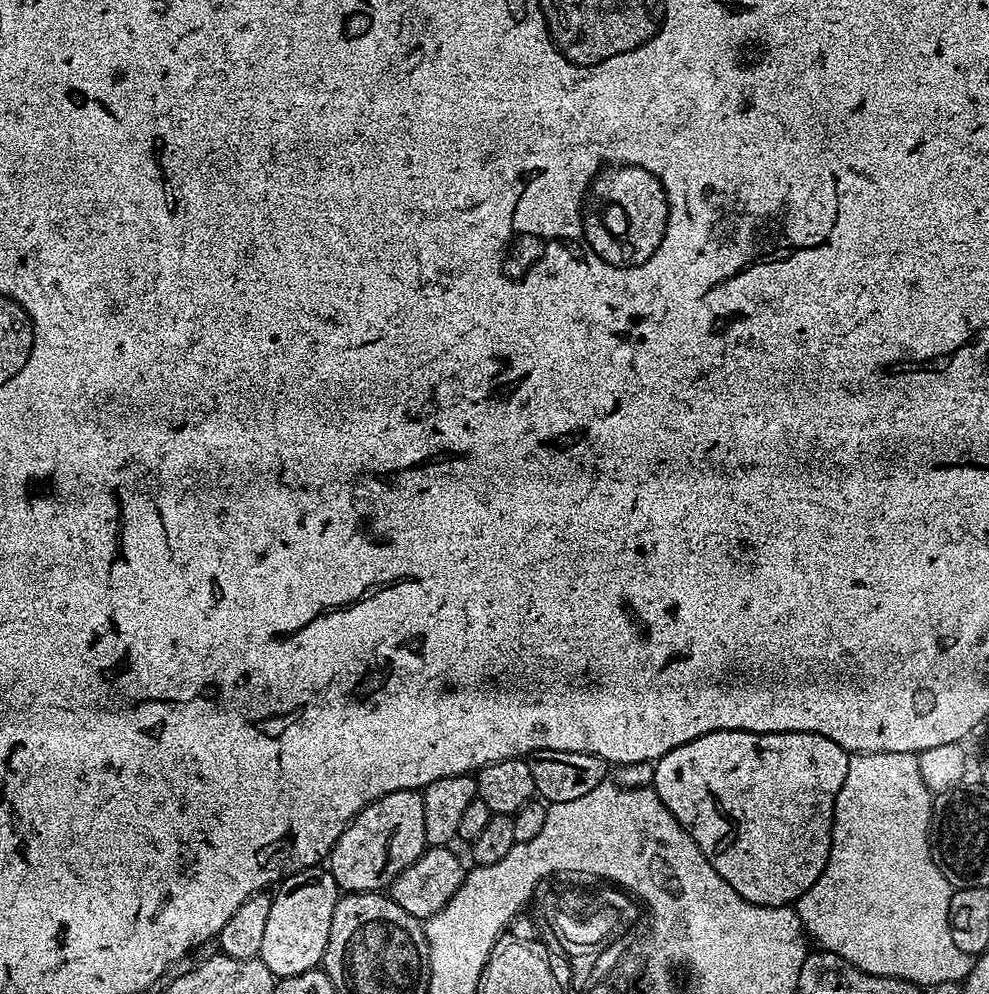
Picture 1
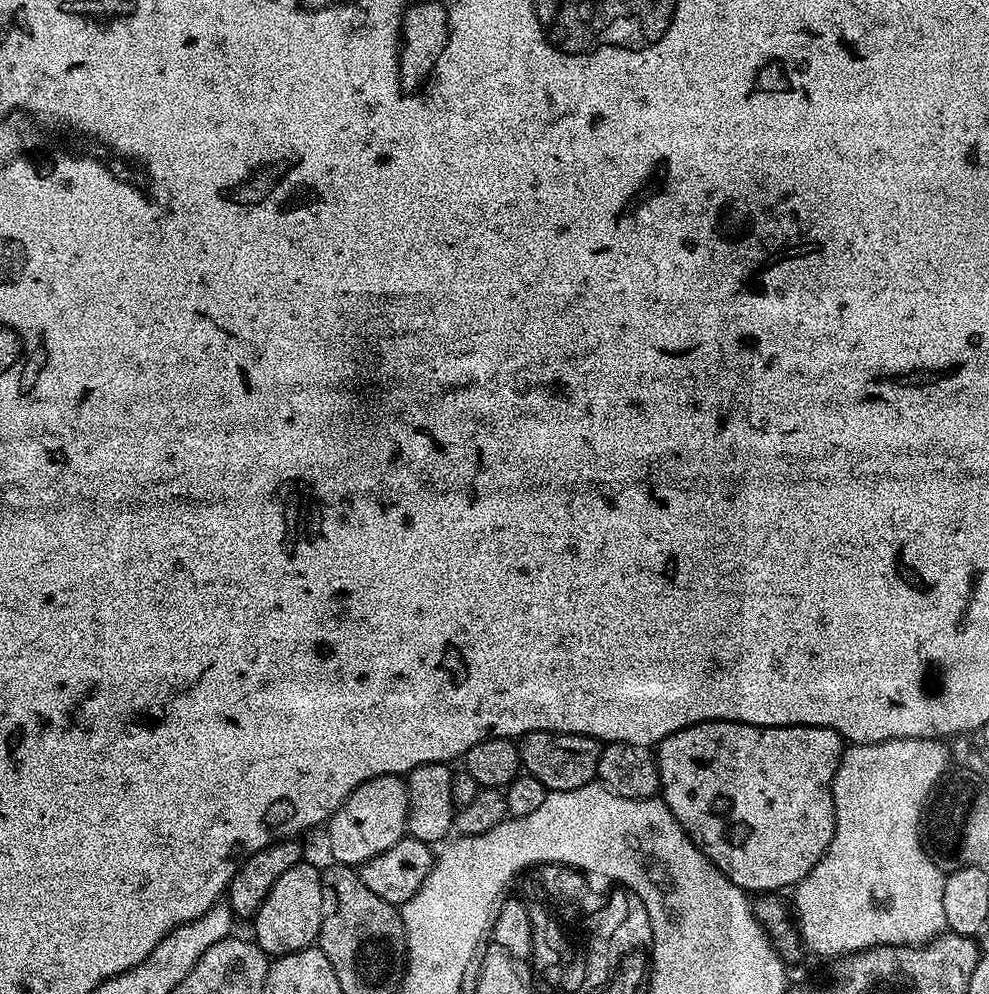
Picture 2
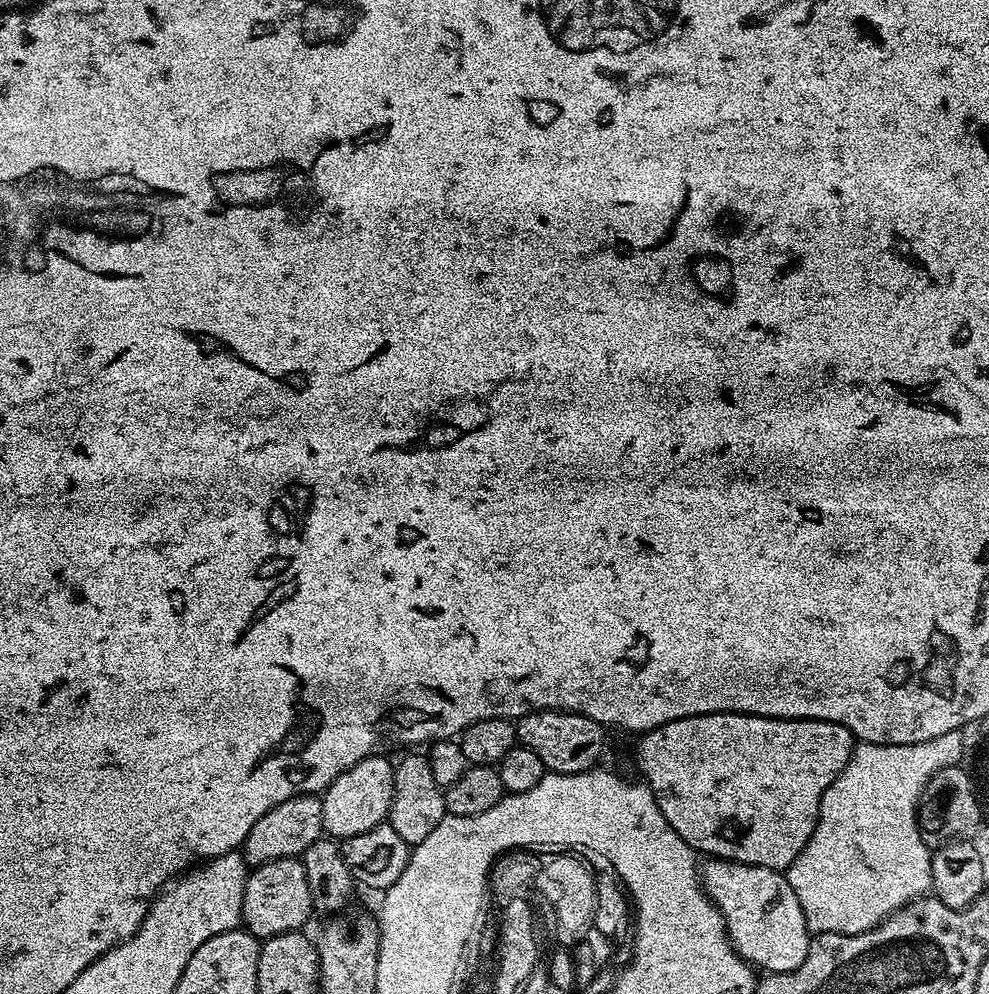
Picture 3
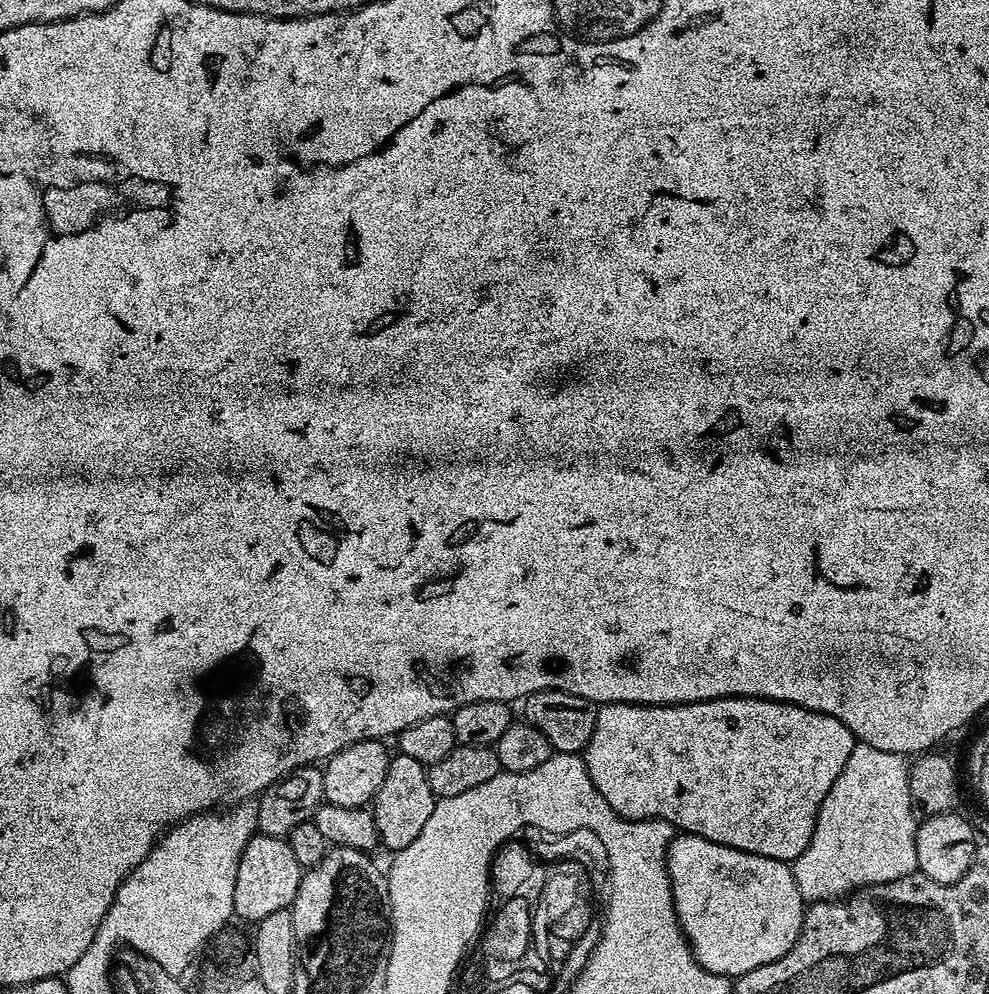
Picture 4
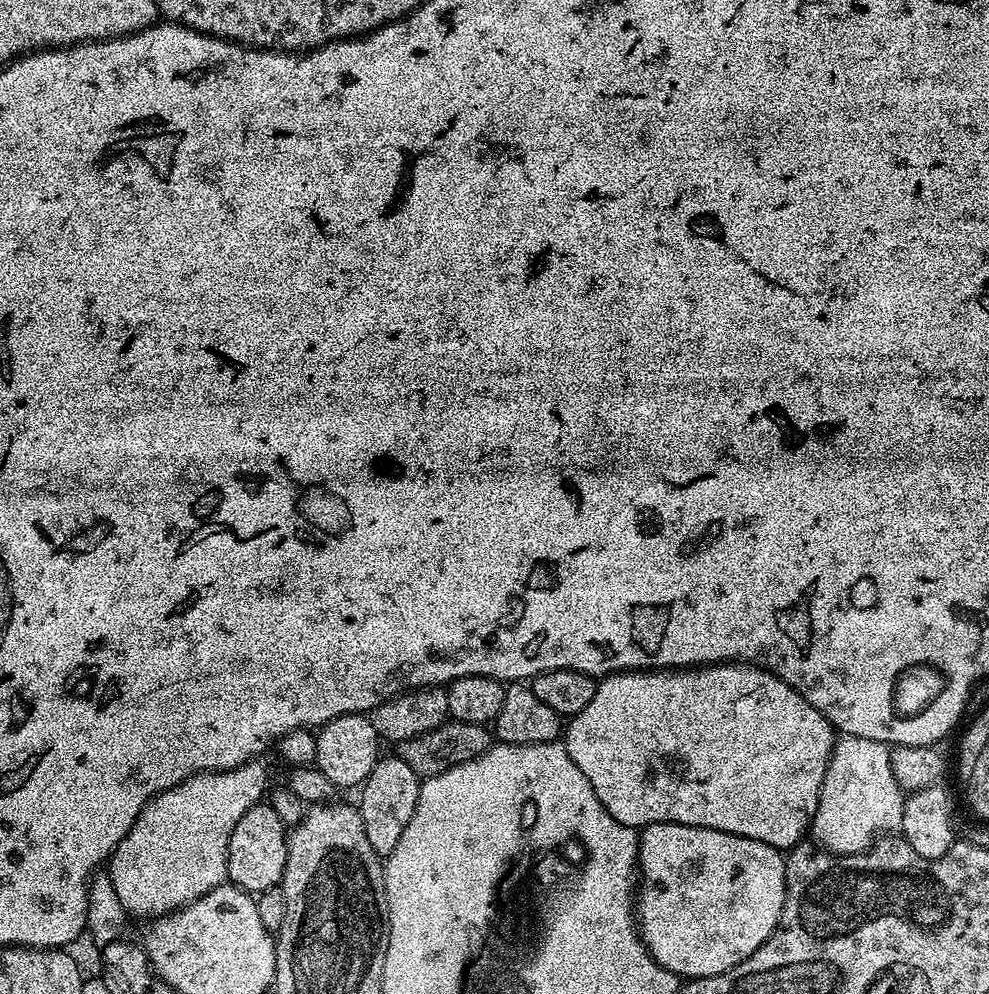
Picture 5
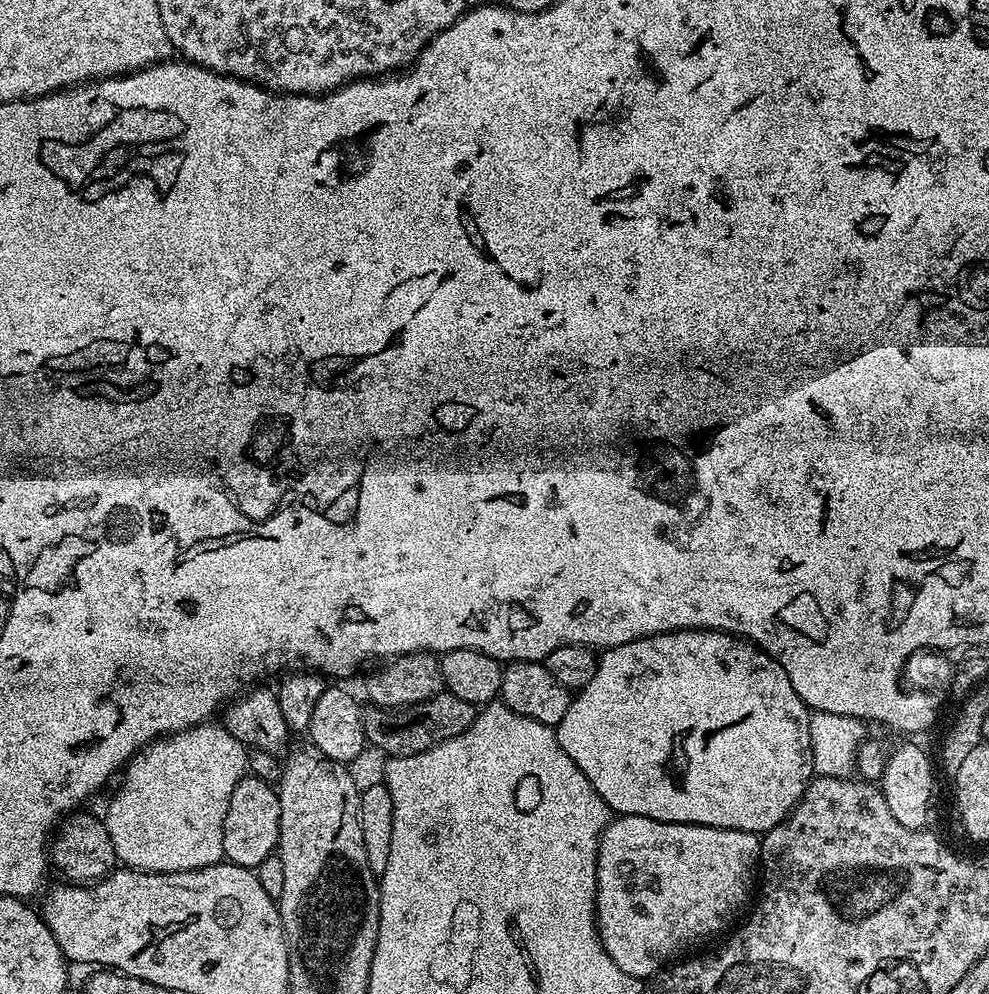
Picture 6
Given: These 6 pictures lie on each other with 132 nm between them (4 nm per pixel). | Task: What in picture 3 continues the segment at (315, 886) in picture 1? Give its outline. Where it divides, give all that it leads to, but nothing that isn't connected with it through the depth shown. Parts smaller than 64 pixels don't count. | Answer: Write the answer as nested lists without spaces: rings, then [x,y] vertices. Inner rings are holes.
[[[299,859],[266,862],[249,871],[246,894],[242,898],[242,924],[253,936],[267,938],[303,929],[313,912],[306,870]]]

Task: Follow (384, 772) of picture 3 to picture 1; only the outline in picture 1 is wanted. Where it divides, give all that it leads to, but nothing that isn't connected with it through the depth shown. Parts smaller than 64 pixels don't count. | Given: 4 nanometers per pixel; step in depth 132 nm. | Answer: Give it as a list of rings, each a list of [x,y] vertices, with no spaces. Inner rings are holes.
[[[411,788],[394,790],[374,802],[370,802],[354,817],[342,830],[338,842],[332,847],[326,864],[332,873],[334,882],[340,887],[341,893],[350,892],[379,892],[392,885],[394,878],[406,870],[424,852],[428,839],[426,838],[426,828],[422,819],[422,795],[419,791]]]

